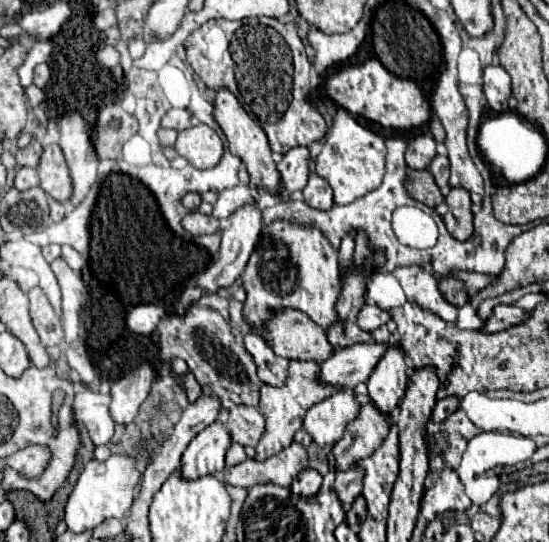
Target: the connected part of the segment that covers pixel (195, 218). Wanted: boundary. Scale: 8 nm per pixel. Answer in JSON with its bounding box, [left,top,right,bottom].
[183,211,219,235]

